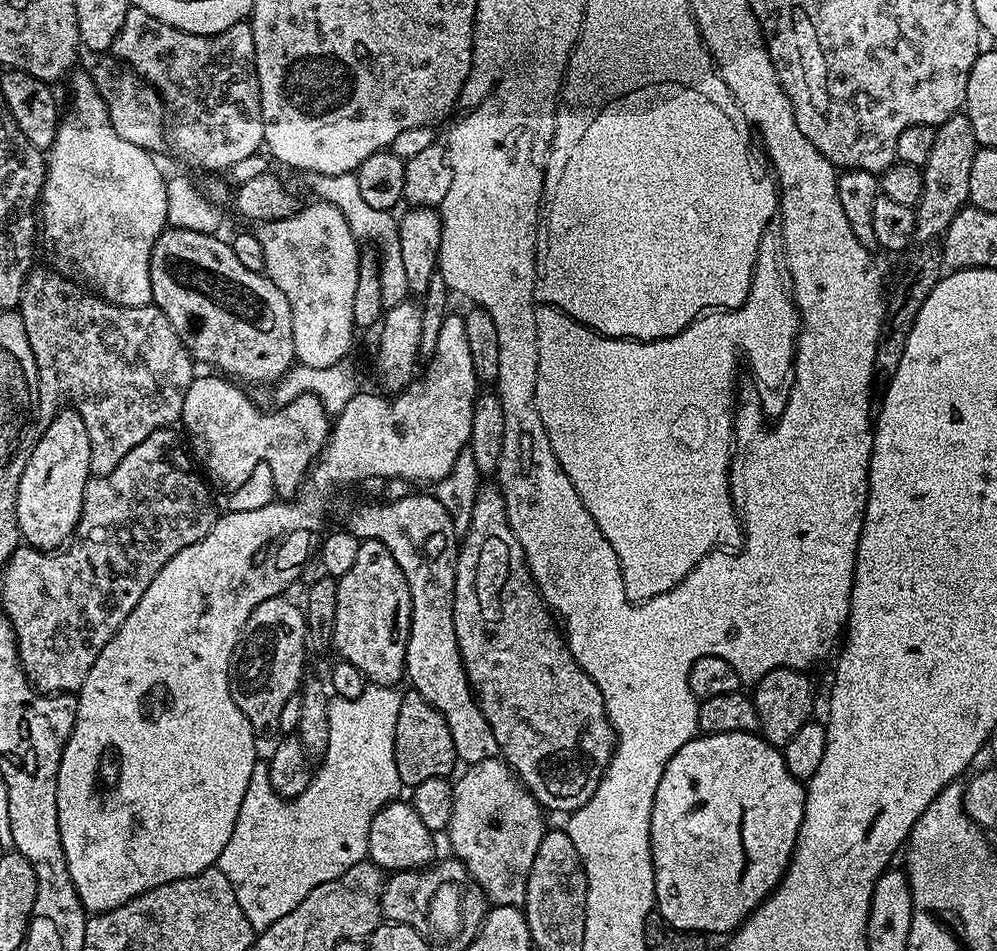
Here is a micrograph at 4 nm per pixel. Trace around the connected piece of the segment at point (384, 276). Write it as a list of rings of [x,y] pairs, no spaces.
[[[309,172],[306,180],[312,183],[312,190],[318,195],[315,197],[334,205],[338,210],[342,210],[342,218],[346,218],[350,230],[357,238],[372,235],[376,239],[376,244],[380,247],[378,263],[380,265],[380,281],[382,282],[382,302],[385,309],[393,308],[402,303],[408,292],[408,283],[406,282],[406,270],[402,270],[400,234],[397,225],[394,223],[393,213],[374,210],[374,206],[370,206],[364,201],[355,172],[347,172],[346,174]]]

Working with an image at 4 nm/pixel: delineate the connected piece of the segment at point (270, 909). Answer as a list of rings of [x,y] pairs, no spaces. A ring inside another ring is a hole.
[[[369,686],[364,689],[362,694],[358,694],[358,698],[336,696],[329,699],[330,742],[319,761],[319,764],[321,763],[320,769],[318,767],[315,769],[312,781],[308,783],[308,788],[302,790],[302,794],[298,794],[294,799],[285,800],[273,793],[267,763],[257,762],[254,766],[254,774],[250,774],[250,783],[246,785],[246,798],[242,798],[238,818],[234,822],[234,830],[230,834],[230,842],[226,842],[218,861],[219,870],[222,874],[226,874],[230,886],[238,898],[238,906],[242,906],[242,914],[246,914],[253,933],[265,932],[270,926],[274,926],[274,922],[278,922],[278,918],[286,918],[286,914],[290,914],[290,910],[294,910],[294,906],[298,906],[298,902],[302,902],[302,898],[306,898],[306,894],[310,894],[310,890],[314,890],[314,886],[322,886],[322,882],[330,882],[342,874],[346,874],[346,870],[350,870],[350,866],[360,863],[367,857],[370,822],[374,818],[374,814],[378,814],[378,810],[382,810],[387,804],[397,799],[401,795],[400,791],[402,791],[402,785],[398,778],[398,766],[394,762],[394,738],[398,726],[398,706],[401,697],[401,693],[396,691],[395,687]]]

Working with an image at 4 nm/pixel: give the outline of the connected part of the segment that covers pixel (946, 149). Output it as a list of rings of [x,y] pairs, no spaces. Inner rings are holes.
[[[957,114],[936,128],[934,146],[930,149],[930,158],[926,158],[924,167],[924,185],[922,198],[916,205],[916,240],[932,242],[943,237],[950,222],[968,204],[970,194],[970,165],[978,145],[974,138],[974,126],[970,126],[967,114]]]

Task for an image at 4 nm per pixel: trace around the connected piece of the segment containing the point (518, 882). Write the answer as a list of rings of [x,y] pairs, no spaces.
[[[503,759],[484,760],[481,764],[473,764],[463,770],[465,772],[461,771],[452,784],[452,813],[446,829],[446,837],[452,843],[451,855],[462,861],[471,874],[472,881],[484,891],[485,897],[493,905],[520,908],[526,898],[526,886],[530,866],[534,866],[534,854],[538,854],[538,846],[542,846],[546,831],[545,809],[540,807],[532,793],[520,783]]]

